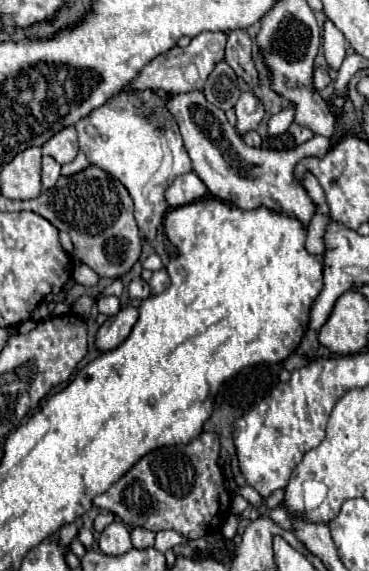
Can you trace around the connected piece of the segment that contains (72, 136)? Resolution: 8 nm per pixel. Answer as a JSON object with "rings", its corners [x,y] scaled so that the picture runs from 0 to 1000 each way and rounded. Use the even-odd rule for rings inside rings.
{"rings":[[[184,221],[163,231],[152,231],[119,256],[114,266],[141,273],[152,284],[179,287],[190,280],[201,280],[201,273],[211,270],[211,242],[206,242],[206,228],[201,221]]]}

